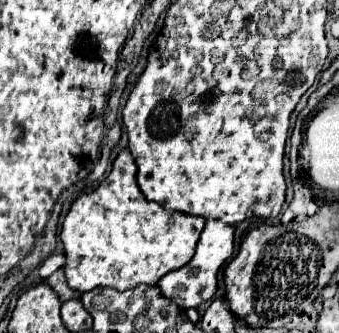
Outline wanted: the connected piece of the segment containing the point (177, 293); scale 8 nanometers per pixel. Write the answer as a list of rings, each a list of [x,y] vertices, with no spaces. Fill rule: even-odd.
[[[207,221],[205,223],[205,229],[199,237],[199,243],[197,243],[197,251],[193,255],[193,259],[173,271],[173,273],[167,273],[157,285],[161,287],[161,291],[165,293],[165,297],[169,297],[173,303],[177,303],[181,309],[189,309],[189,307],[199,307],[201,303],[209,301],[215,291],[217,291],[217,273],[221,269],[221,265],[233,255],[233,227],[221,223],[221,221]]]

